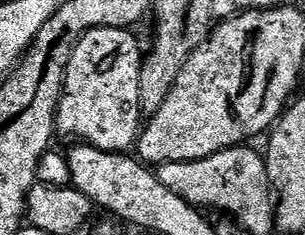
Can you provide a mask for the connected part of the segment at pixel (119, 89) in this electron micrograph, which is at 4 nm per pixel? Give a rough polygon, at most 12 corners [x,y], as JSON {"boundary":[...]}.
{"boundary":[[93,28],[67,65],[55,129],[127,152],[145,50]]}

